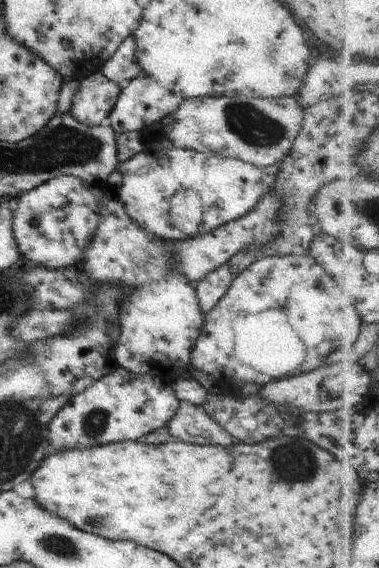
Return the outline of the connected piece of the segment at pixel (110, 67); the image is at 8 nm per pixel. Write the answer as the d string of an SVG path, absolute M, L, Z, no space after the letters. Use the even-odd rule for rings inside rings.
M126 37L117 51L100 67L99 71L123 89L132 79L144 75L135 55L135 39Z

